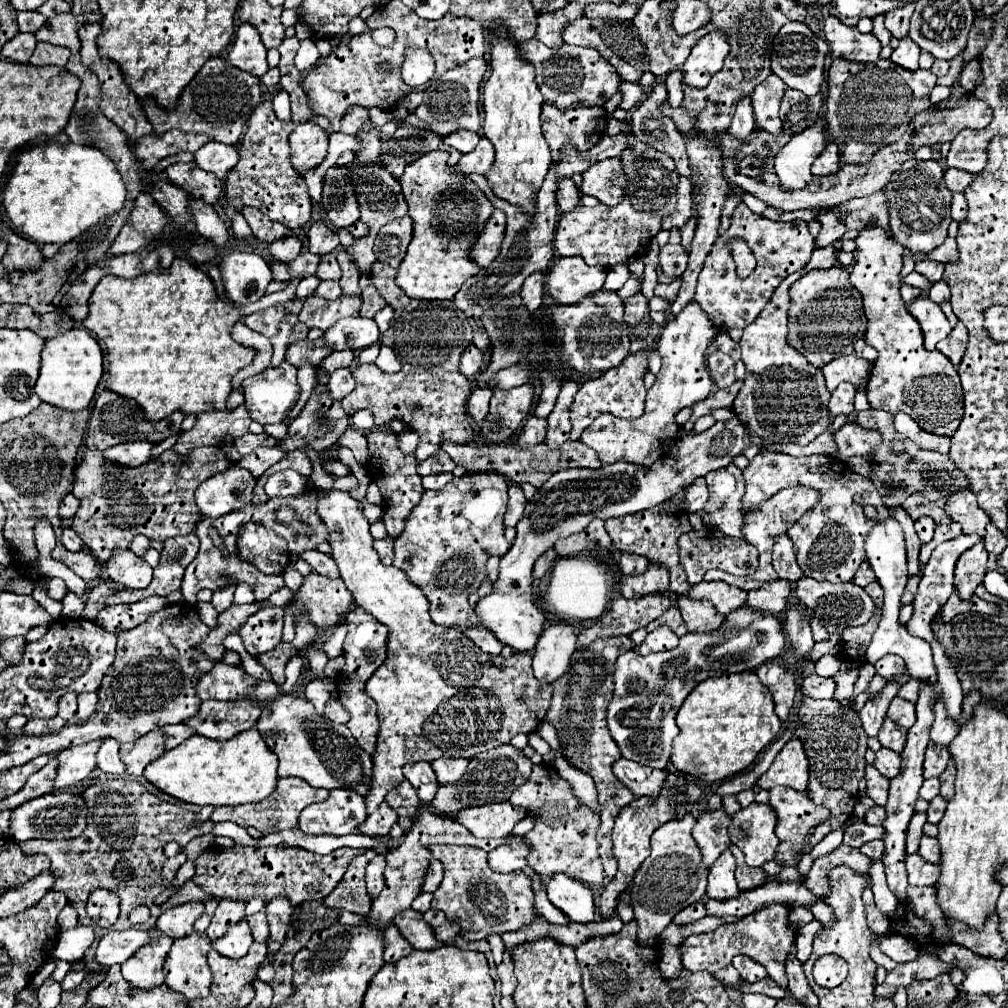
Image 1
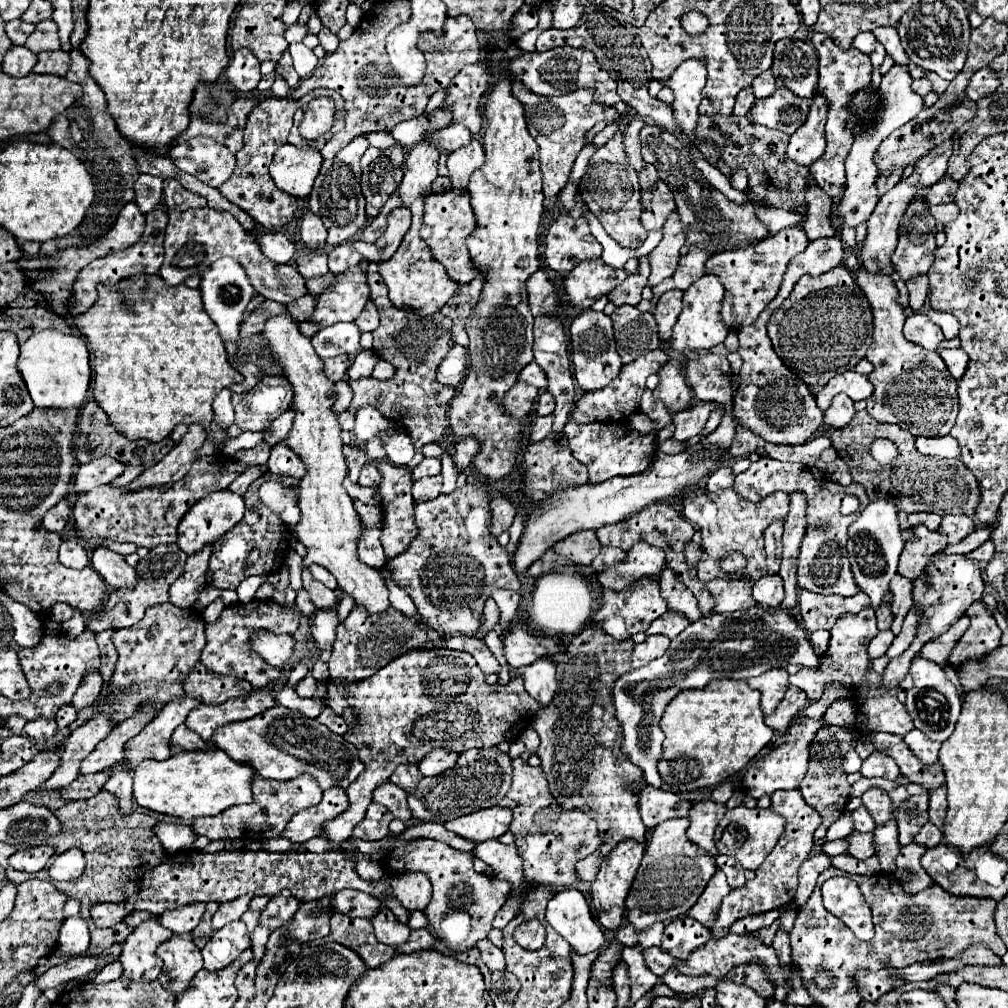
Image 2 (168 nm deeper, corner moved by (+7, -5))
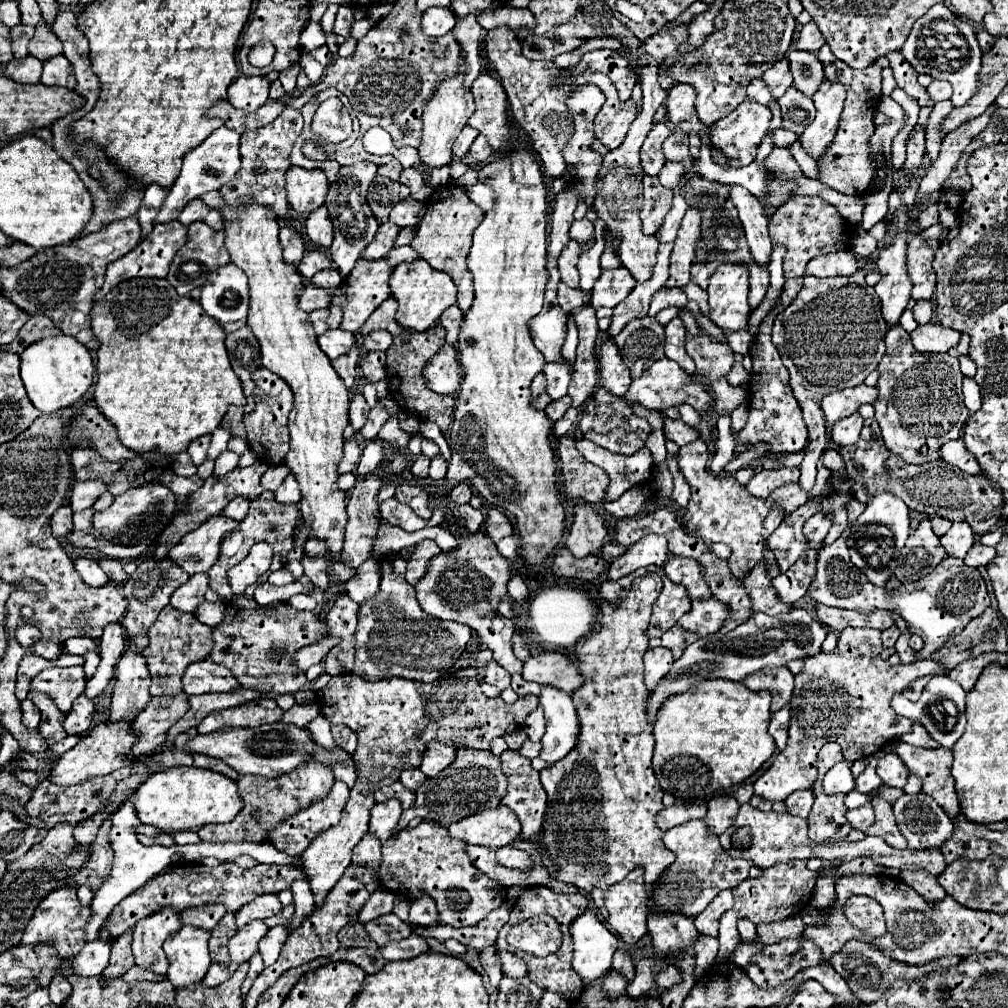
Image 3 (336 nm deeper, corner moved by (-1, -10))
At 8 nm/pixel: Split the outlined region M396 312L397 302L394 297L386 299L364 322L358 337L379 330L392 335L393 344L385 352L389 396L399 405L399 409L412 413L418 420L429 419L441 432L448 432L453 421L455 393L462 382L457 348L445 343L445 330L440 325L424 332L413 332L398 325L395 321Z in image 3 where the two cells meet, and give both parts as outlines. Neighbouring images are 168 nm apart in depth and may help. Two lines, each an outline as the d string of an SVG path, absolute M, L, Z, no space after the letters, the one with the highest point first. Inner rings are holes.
M394 297L386 299L364 322L364 325L359 329L358 337L361 338L372 332L379 332L379 330L392 335L393 344L385 352L389 396L399 405L399 409L412 413L412 415L418 417L418 420L429 419L440 428L441 432L448 432L453 421L456 398L452 395L434 393L425 385L424 378L422 378L422 370L424 370L426 362L436 355L440 347L445 343L445 330L438 325L438 327L424 332L413 332L413 330L398 325L397 321L395 321L396 312L397 302Z
M444 343L436 355L432 356L422 370L425 385L434 393L455 396L462 372L456 346Z

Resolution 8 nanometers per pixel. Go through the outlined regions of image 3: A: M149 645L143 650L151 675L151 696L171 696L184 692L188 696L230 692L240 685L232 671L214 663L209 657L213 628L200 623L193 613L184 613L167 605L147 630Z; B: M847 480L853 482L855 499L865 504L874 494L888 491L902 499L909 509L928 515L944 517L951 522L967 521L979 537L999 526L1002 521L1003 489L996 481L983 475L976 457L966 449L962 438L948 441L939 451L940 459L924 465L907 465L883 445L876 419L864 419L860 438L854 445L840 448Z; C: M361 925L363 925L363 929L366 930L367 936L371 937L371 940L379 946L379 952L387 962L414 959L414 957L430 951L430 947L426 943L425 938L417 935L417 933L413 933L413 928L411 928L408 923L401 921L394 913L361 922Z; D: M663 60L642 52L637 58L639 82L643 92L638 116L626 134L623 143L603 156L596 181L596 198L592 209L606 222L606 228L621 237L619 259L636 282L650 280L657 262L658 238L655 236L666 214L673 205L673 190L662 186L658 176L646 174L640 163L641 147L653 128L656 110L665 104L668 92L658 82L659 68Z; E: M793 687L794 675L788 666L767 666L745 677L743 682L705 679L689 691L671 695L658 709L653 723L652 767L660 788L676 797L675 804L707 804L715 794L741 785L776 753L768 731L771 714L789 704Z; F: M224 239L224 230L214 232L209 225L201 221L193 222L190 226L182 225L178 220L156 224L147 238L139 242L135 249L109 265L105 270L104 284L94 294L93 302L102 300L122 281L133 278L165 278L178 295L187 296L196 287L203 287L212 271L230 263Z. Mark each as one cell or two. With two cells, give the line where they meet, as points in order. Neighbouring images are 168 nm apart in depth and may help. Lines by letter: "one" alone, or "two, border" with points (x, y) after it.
A: two, border (208, 656), (191, 661), (185, 667), (181, 674), (183, 691)
B: two, border (940, 458), (963, 472), (982, 474)
C: two, border (412, 933), (399, 940), (390, 941), (379, 946)
D: two, border (643, 170), (641, 172), (642, 204), (638, 210), (640, 230), (646, 235), (654, 236)
E: two, border (742, 682), (750, 689), (766, 689), (768, 691), (770, 694), (771, 713)
F: two, border (188, 226), (186, 240), (175, 253), (165, 277)

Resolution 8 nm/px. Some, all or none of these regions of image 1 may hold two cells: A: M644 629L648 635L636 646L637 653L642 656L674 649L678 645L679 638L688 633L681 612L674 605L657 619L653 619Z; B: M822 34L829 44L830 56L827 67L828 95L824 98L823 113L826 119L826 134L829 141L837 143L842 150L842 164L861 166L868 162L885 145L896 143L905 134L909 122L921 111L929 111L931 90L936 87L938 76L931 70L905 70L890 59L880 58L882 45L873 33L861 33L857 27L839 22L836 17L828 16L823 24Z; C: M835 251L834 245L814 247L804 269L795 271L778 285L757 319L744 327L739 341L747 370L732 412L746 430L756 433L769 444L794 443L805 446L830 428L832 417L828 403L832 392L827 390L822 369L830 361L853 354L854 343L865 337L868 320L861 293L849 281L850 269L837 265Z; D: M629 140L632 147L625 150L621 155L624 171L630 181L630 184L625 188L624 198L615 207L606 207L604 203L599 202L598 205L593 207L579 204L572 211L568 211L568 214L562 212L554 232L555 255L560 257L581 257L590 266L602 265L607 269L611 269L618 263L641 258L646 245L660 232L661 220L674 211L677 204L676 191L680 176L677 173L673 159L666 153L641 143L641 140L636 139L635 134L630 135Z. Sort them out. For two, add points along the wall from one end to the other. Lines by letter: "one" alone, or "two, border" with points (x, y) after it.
A: two, border (648, 632), (661, 625), (665, 625), (678, 638)
B: two, border (880, 58), (874, 62), (867, 63), (838, 57), (830, 59)
C: two, border (836, 265), (809, 270), (797, 278), (787, 290), (787, 342), (821, 370)
D: one

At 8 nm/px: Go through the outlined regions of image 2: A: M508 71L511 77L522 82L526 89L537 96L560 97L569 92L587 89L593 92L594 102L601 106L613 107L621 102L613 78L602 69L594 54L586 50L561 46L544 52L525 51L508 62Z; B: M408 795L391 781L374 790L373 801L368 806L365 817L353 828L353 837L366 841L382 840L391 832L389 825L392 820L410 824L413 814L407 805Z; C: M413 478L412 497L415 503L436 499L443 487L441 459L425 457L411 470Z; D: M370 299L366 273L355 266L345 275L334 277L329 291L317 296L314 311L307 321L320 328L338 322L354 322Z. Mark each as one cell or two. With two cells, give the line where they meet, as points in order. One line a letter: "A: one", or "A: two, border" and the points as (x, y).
A: one
B: two, border (372, 801), (376, 801), (384, 806), (395, 818)
C: two, border (440, 475), (425, 476), (413, 481)
D: one

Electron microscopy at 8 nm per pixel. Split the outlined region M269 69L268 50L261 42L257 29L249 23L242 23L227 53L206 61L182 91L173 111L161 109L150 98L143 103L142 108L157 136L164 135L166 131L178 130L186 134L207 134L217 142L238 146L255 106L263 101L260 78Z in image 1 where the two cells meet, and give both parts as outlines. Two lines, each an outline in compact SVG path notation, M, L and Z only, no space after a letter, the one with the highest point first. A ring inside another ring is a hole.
M242 23L238 27L236 37L224 56L228 65L249 72L257 78L266 75L270 69L268 50L261 42L257 29L249 23Z
M220 56L206 61L182 91L173 111L161 109L150 98L143 103L142 108L157 136L164 135L166 131L178 130L186 134L207 134L217 142L238 146L255 106L263 101L261 92L260 78L228 65L225 56Z

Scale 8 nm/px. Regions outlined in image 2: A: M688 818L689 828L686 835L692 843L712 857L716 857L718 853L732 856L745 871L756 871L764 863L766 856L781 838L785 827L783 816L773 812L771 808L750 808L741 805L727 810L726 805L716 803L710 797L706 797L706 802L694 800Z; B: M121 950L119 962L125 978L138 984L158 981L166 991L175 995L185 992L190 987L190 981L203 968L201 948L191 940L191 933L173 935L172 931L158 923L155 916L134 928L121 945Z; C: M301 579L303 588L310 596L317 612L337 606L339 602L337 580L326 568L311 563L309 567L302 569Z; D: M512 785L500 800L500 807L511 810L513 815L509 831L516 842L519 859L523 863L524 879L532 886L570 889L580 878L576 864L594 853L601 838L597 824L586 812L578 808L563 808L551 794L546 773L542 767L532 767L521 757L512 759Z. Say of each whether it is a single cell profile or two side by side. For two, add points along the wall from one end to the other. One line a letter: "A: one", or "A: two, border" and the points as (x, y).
A: two, border (727, 810), (714, 829), (714, 842), (719, 852)
B: two, border (172, 935), (156, 949), (156, 954), (162, 962), (157, 980)
C: two, border (309, 567), (310, 573), (316, 579), (337, 591)
D: one

